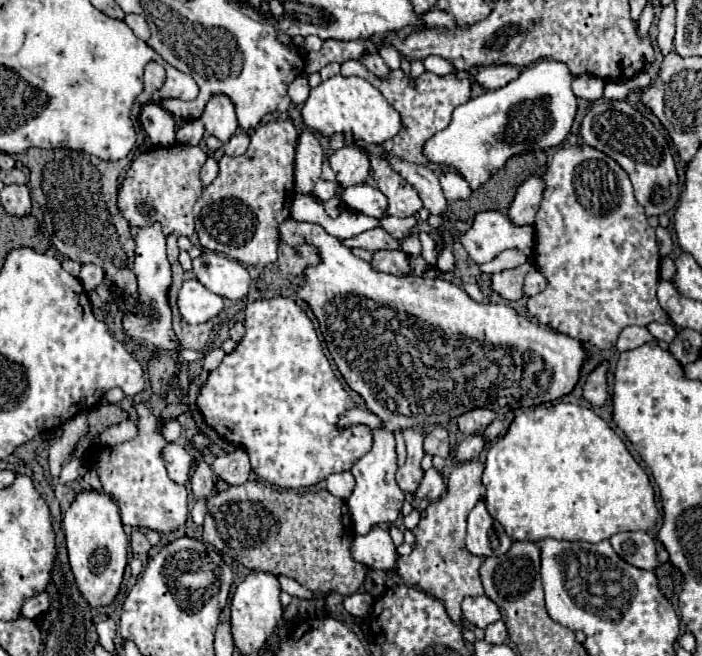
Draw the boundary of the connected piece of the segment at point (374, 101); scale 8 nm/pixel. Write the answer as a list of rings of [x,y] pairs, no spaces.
[[[340,74],[310,90],[310,96],[302,106],[302,120],[310,130],[326,138],[342,134],[346,140],[364,140],[368,144],[382,144],[400,130],[400,114],[386,102],[378,88],[364,78],[346,78]]]

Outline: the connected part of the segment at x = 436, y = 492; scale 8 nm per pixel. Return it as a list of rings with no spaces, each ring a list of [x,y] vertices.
[[[430,468],[430,470],[426,470],[424,480],[422,480],[422,484],[414,496],[422,498],[422,500],[438,500],[445,490],[446,482],[442,472],[438,472],[436,468]]]

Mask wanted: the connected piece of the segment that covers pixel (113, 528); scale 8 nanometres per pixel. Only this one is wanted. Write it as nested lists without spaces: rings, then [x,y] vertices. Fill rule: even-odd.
[[[80,490],[64,512],[62,528],[66,534],[66,546],[70,556],[70,566],[78,584],[80,594],[88,600],[90,606],[110,604],[120,588],[124,568],[128,562],[128,538],[122,528],[118,504],[98,490]]]

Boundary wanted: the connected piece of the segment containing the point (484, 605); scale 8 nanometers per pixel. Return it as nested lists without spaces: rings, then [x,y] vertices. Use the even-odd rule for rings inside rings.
[[[488,596],[464,598],[462,614],[468,622],[472,622],[478,628],[486,628],[488,624],[500,620],[500,610],[492,600],[488,600]]]

